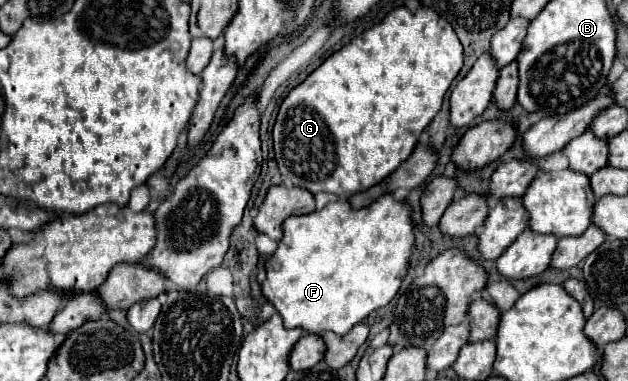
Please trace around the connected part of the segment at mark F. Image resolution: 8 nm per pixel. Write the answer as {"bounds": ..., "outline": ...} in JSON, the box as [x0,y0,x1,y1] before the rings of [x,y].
{"bounds":[262,194,412,336],"outline":[[[384,194],[360,210],[354,210],[346,198],[328,202],[322,210],[304,216],[290,216],[284,222],[284,238],[278,242],[278,250],[266,260],[262,294],[280,312],[286,328],[302,328],[308,334],[330,330],[344,336],[354,324],[362,322],[370,312],[386,306],[398,294],[402,280],[408,274],[412,250],[412,208],[406,202],[396,200],[392,194]]]}

